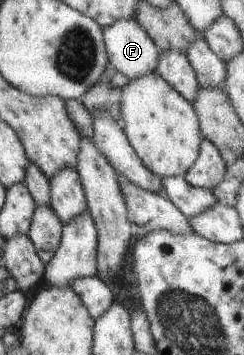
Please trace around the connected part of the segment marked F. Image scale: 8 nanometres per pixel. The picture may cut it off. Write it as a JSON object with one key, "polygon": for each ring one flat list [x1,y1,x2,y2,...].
{"polygon":[[136,19,116,21,112,27,106,27,103,39,109,63,128,79,138,79,157,71,159,49]]}

